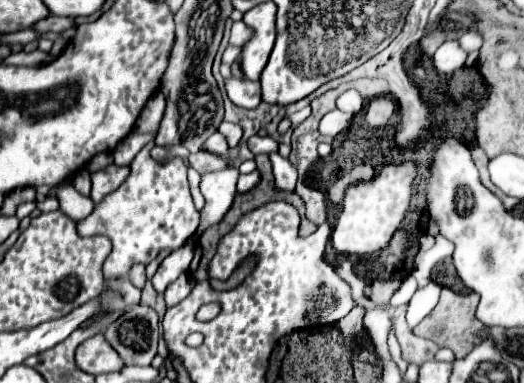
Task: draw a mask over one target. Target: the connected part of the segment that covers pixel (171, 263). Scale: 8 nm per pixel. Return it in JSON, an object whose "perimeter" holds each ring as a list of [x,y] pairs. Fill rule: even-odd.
{"perimeter":[[[188,244],[188,246],[182,246],[182,248],[176,250],[174,254],[166,256],[166,258],[160,262],[160,266],[158,266],[158,270],[156,270],[154,278],[152,278],[154,290],[156,290],[156,292],[164,292],[170,282],[174,282],[180,274],[188,272],[188,266],[190,266],[193,256],[194,250],[192,250],[190,244]]]}

